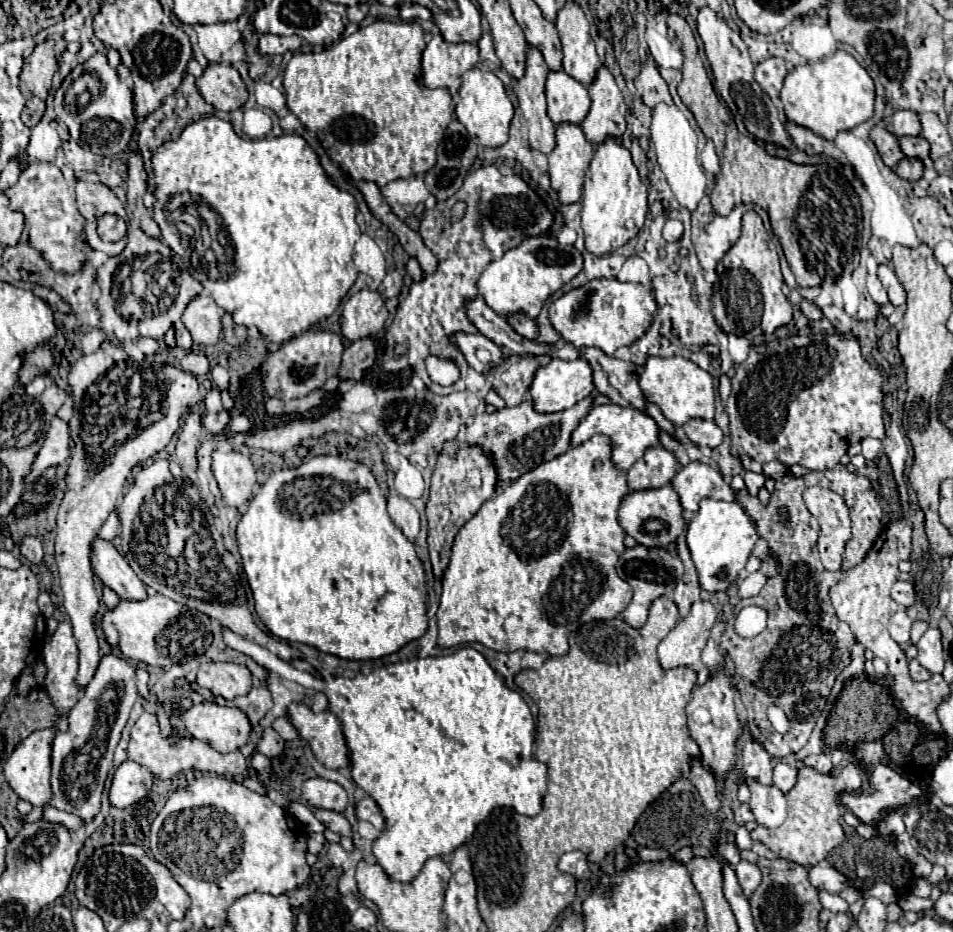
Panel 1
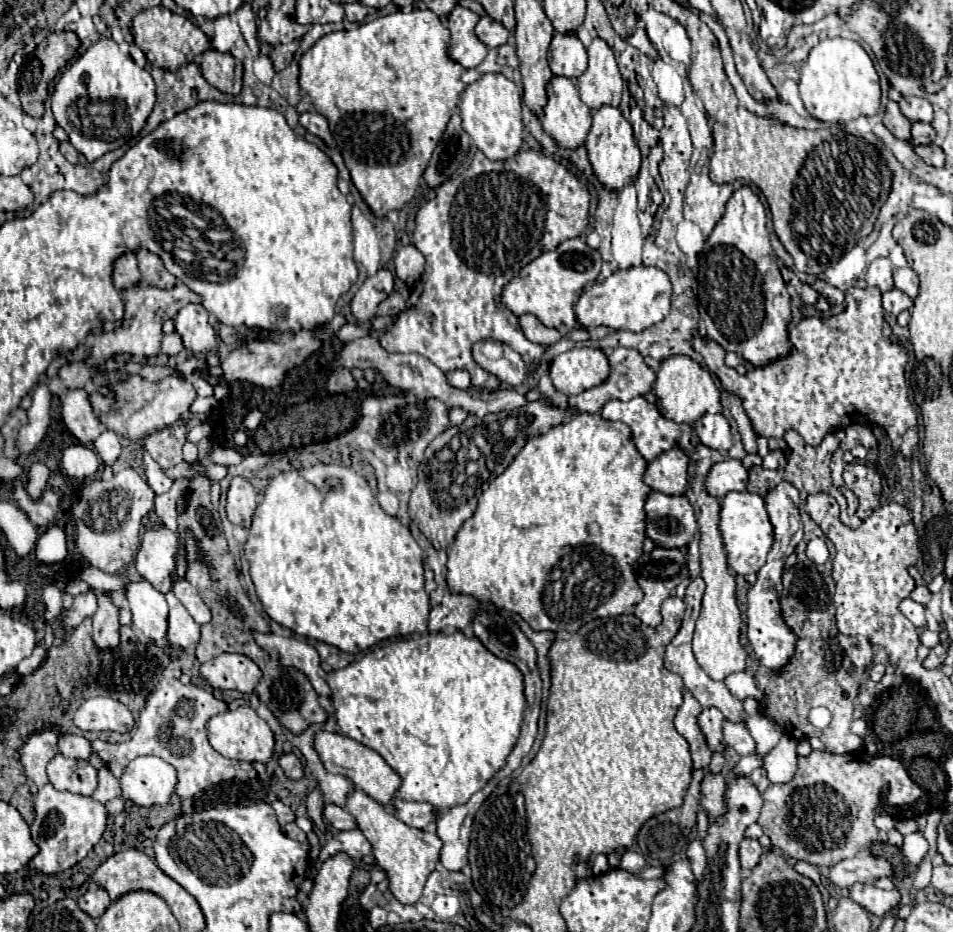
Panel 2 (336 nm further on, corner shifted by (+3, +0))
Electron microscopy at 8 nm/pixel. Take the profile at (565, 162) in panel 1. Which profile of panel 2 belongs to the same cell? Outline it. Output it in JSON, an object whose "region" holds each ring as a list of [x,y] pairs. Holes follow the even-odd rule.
{"region":[[[552,76],[548,84],[548,104],[544,106],[544,132],[560,146],[576,150],[584,146],[592,126],[590,108],[582,104],[576,84],[570,78]]]}

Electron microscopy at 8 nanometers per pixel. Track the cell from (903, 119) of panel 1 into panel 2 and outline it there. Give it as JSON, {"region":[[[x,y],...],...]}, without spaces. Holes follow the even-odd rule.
{"region":[[[904,96],[900,98],[900,112],[910,122],[932,122],[932,104],[918,96]]]}

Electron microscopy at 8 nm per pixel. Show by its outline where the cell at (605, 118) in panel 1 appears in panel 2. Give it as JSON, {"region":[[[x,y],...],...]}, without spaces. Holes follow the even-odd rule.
{"region":[[[594,38],[588,46],[588,68],[576,80],[580,100],[590,108],[616,106],[622,96],[622,76],[616,66],[614,54],[602,38]]]}

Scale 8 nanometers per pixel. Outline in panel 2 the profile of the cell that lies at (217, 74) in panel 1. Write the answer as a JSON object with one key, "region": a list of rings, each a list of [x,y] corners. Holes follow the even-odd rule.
{"region":[[[206,50],[200,60],[202,76],[214,88],[224,94],[238,96],[242,90],[243,65],[232,54],[222,54],[218,50]]]}

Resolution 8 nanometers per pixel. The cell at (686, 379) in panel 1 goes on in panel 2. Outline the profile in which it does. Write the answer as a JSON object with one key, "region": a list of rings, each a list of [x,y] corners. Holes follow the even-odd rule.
{"region":[[[670,356],[662,362],[660,370],[656,372],[654,390],[658,406],[662,408],[662,414],[678,424],[694,424],[704,414],[722,412],[720,406],[720,390],[716,388],[712,376],[708,370],[704,370],[698,362],[694,362],[688,356]]]}

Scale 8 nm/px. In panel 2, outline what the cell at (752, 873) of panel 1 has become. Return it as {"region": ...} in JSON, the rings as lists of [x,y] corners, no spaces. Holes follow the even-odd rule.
{"region":[[[744,838],[742,844],[740,844],[740,864],[744,870],[752,870],[760,856],[762,856],[764,848],[758,844],[758,840],[750,840],[750,838]]]}

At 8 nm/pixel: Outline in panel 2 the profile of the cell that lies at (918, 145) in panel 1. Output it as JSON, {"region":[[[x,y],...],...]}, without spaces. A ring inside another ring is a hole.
{"region":[[[914,122],[912,124],[912,144],[918,146],[918,144],[934,144],[936,142],[936,132],[930,124],[926,122]]]}

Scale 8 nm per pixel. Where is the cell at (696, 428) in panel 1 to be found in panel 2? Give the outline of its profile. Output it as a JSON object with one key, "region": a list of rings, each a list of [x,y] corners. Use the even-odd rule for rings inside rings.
{"region":[[[704,414],[704,418],[700,418],[694,424],[694,428],[704,446],[714,448],[722,454],[726,454],[730,450],[732,432],[730,432],[728,420],[722,414]]]}

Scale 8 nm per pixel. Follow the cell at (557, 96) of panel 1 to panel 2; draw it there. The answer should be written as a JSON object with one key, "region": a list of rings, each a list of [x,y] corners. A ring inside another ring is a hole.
{"region":[[[554,34],[548,48],[548,64],[554,76],[580,76],[588,66],[586,48],[576,34]]]}

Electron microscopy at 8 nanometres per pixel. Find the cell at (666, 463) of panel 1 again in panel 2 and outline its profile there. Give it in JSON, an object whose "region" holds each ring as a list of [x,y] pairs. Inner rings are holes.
{"region":[[[672,448],[648,464],[644,472],[644,482],[652,490],[664,494],[684,494],[688,482],[686,468],[688,468],[688,456],[680,448]]]}

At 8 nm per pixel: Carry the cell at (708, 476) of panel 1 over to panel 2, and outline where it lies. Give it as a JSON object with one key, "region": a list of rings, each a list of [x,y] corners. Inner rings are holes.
{"region":[[[724,460],[714,464],[704,480],[706,492],[714,498],[722,498],[724,494],[736,490],[744,492],[748,482],[748,470],[742,466],[740,460]]]}

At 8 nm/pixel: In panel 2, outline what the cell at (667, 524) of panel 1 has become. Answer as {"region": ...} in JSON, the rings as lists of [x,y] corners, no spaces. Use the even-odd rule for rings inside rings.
{"region":[[[652,492],[646,500],[646,536],[664,548],[682,548],[698,532],[694,510],[686,496]]]}

